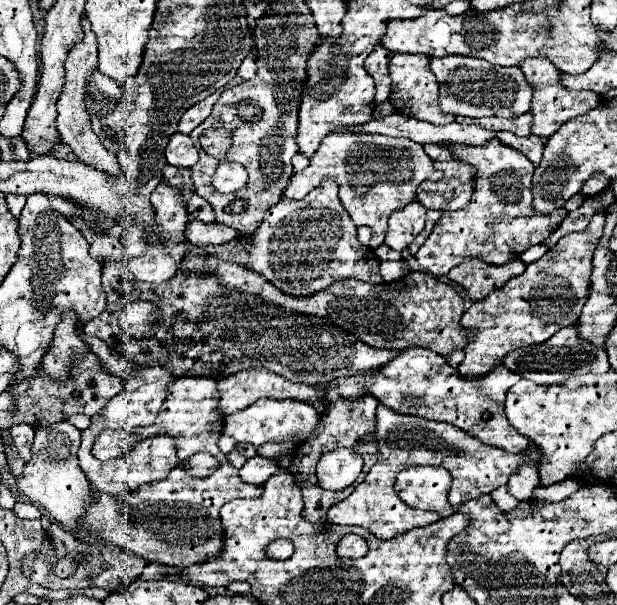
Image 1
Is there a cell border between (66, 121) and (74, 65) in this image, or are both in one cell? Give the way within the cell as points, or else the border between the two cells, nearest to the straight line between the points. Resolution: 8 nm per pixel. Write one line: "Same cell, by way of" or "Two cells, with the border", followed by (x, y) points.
Same cell, by way of (76, 93)

